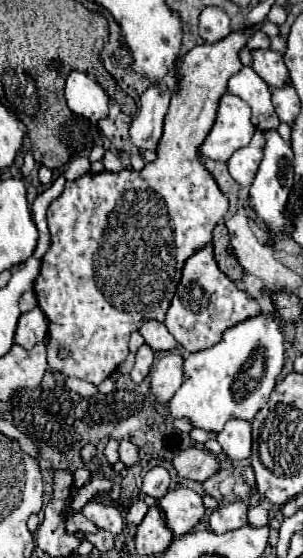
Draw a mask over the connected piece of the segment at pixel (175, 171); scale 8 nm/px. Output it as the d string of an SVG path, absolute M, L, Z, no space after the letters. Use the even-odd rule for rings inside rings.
M242 30L242 32L230 32L226 38L222 38L216 44L202 44L192 48L184 58L182 64L178 68L178 82L176 88L172 90L172 102L166 114L166 122L164 122L164 134L162 140L158 144L158 158L150 164L144 166L142 172L134 172L134 170L122 170L122 172L100 172L100 174L84 174L72 182L66 182L64 192L50 204L48 210L48 228L50 228L50 236L52 236L52 244L46 252L46 256L42 258L42 268L40 274L36 278L36 298L38 298L38 306L42 308L42 312L48 318L48 342L46 342L46 350L48 350L48 372L56 374L60 372L64 378L72 376L72 378L80 378L86 382L92 382L94 386L98 386L102 380L106 380L108 376L112 376L112 372L120 366L120 362L128 356L128 340L130 334L136 332L140 328L142 322L146 320L158 320L164 322L166 318L166 310L170 308L170 302L174 298L174 290L178 288L178 282L182 280L182 266L186 264L186 258L190 258L190 254L194 254L194 250L202 250L202 246L208 246L212 242L212 230L214 226L222 220L222 216L228 212L228 198L218 190L212 174L204 168L202 158L198 154L198 146L204 142L204 138L208 136L214 118L216 118L216 110L218 110L218 100L220 96L226 92L226 84L230 80L230 76L234 76L236 72L240 72L242 64L238 60L238 52L240 48L246 44L250 36L250 30ZM64 346L70 350L70 356L66 360L58 358L58 348Z

